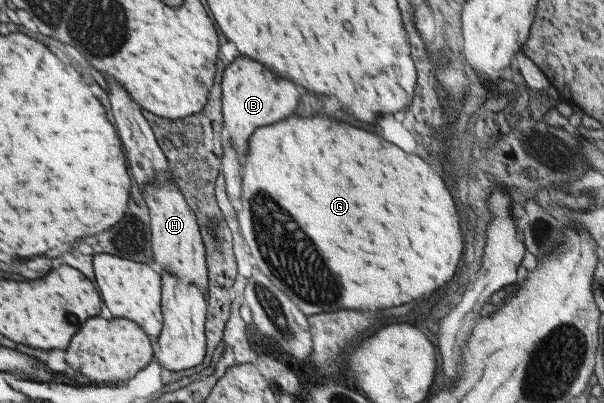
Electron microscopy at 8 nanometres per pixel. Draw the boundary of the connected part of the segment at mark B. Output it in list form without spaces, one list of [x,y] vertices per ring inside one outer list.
[[[240,56],[226,68],[226,76],[221,82],[221,92],[224,128],[230,134],[230,142],[234,144],[236,152],[242,157],[250,143],[250,134],[260,126],[268,126],[288,116],[296,108],[298,100],[298,92],[292,82],[276,78],[258,62],[252,62],[246,56]]]

